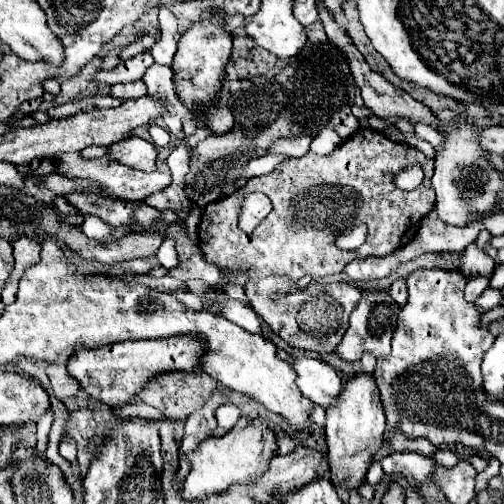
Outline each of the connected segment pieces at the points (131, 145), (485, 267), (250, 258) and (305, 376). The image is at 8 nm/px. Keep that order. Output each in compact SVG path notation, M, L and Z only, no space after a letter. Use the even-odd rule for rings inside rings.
M126 138L116 144L108 146L108 158L114 158L116 162L122 162L130 168L142 170L142 172L154 172L156 170L156 150L152 142L146 142L142 138Z
M468 244L460 256L458 272L466 274L466 278L474 278L478 274L482 276L492 276L494 272L494 260L482 252L476 244Z
M360 128L354 132L348 142L338 146L332 154L321 156L307 153L300 158L292 158L290 162L284 162L276 168L278 172L272 172L268 176L252 178L244 188L236 190L234 194L216 200L208 204L202 210L202 222L198 228L198 240L200 250L204 254L204 260L208 264L218 266L224 272L242 272L248 276L250 282L258 282L264 276L288 276L290 280L298 280L304 274L310 274L314 278L326 276L326 274L340 274L344 272L344 266L354 258L368 258L368 256L386 256L400 246L408 244L412 236L420 228L420 220L432 210L434 206L434 190L430 186L430 178L434 174L434 162L426 158L418 148L396 144L390 138L386 138L382 132L376 132L372 128ZM408 164L420 164L424 170L424 180L418 188L412 192L400 190L394 186L394 176L408 168ZM250 192L262 192L272 200L272 212L268 218L264 218L252 234L242 234L238 228L238 216L242 200ZM366 224L368 236L366 242L356 250L340 250L334 242L340 234L346 230Z
M296 356L292 368L298 374L298 388L306 398L324 410L334 406L338 394L342 392L342 382L330 364L310 356Z

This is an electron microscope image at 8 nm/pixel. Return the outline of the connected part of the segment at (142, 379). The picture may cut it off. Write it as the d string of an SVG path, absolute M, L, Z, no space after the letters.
M156 338L156 340L130 340L118 342L112 346L102 346L94 350L80 350L68 362L68 372L80 382L80 386L92 396L108 406L124 406L132 396L138 394L138 388L146 386L152 376L180 370L192 372L200 368L202 354L206 346L198 338Z

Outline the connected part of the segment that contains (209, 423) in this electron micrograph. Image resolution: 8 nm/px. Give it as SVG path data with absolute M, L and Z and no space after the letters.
M212 394L210 400L198 408L194 414L190 414L190 418L186 420L186 426L184 426L184 436L182 436L182 442L180 442L180 460L178 460L178 470L176 470L176 478L178 480L184 480L186 474L190 472L190 464L186 460L186 454L190 450L194 450L202 440L214 436L216 432L216 418L214 418L214 410L218 406L222 406L224 402L228 402L222 394Z

